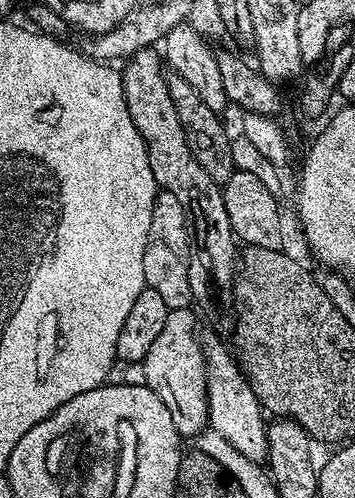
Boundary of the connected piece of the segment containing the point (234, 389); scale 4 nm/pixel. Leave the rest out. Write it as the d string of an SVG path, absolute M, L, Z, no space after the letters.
M204 336L204 365L206 366L206 394L208 395L207 423L211 431L222 434L238 454L250 458L255 464L263 465L268 459L268 430L266 416L260 407L254 390L241 372L233 353L216 336Z

